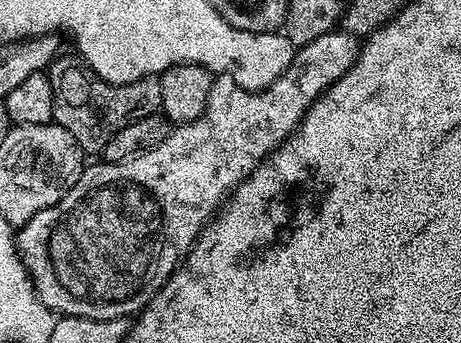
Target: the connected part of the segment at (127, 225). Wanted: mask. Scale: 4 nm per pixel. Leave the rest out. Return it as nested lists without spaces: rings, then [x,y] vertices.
[[[333,30],[322,34],[322,38],[314,38],[314,42],[310,44],[299,45],[292,58],[292,67],[284,71],[283,76],[278,77],[263,92],[248,92],[242,86],[238,86],[234,82],[234,78],[223,74],[217,75],[210,86],[210,98],[206,102],[204,113],[198,118],[194,118],[194,122],[175,125],[171,134],[166,138],[166,142],[158,142],[158,146],[154,146],[154,150],[143,152],[140,156],[131,156],[129,160],[121,160],[118,164],[89,163],[85,167],[84,173],[78,178],[76,185],[53,208],[38,210],[38,214],[34,214],[34,218],[30,218],[25,224],[19,225],[16,232],[16,247],[20,249],[20,259],[28,268],[28,275],[33,288],[40,296],[40,301],[51,312],[60,316],[81,316],[91,320],[118,320],[132,318],[139,314],[154,298],[154,294],[158,294],[158,290],[162,290],[162,286],[176,273],[177,268],[181,267],[184,257],[187,256],[188,251],[200,237],[200,231],[220,211],[225,201],[231,197],[232,191],[248,179],[252,175],[252,171],[258,165],[265,163],[272,153],[300,127],[300,121],[304,119],[304,115],[310,110],[313,102],[318,100],[327,88],[334,86],[334,82],[338,82],[338,78],[342,78],[346,74],[346,70],[350,70],[354,66],[357,51],[357,37],[341,30]]]

